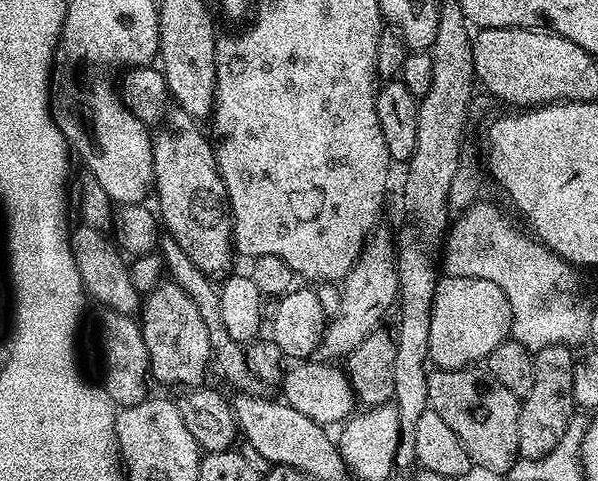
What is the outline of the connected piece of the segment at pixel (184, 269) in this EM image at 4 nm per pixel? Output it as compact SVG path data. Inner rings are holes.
M163 235L158 238L157 249L165 258L165 269L172 280L175 280L179 286L186 291L189 299L193 299L193 303L197 303L197 311L201 314L201 319L205 319L205 327L209 329L209 343L211 344L211 360L220 375L235 388L235 391L244 393L256 392L257 382L253 371L249 371L249 363L247 362L247 350L240 342L234 341L229 335L229 331L225 331L225 323L221 319L221 299L219 298L219 289L214 285L212 278L197 267L193 263L193 259L189 259L189 255L185 255L185 251L181 251L181 247L170 235Z

